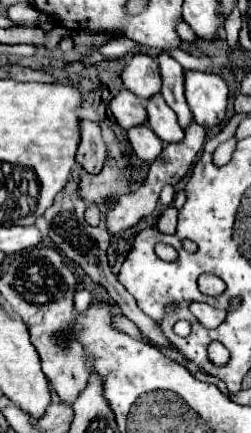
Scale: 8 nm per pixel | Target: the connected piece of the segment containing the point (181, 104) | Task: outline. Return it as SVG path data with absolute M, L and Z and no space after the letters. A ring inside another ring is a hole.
M159 53L157 63L159 63L161 81L163 81L161 95L163 95L165 103L169 107L173 107L181 127L185 129L193 121L193 115L191 115L187 101L185 101L185 95L183 95L183 67L167 53Z

